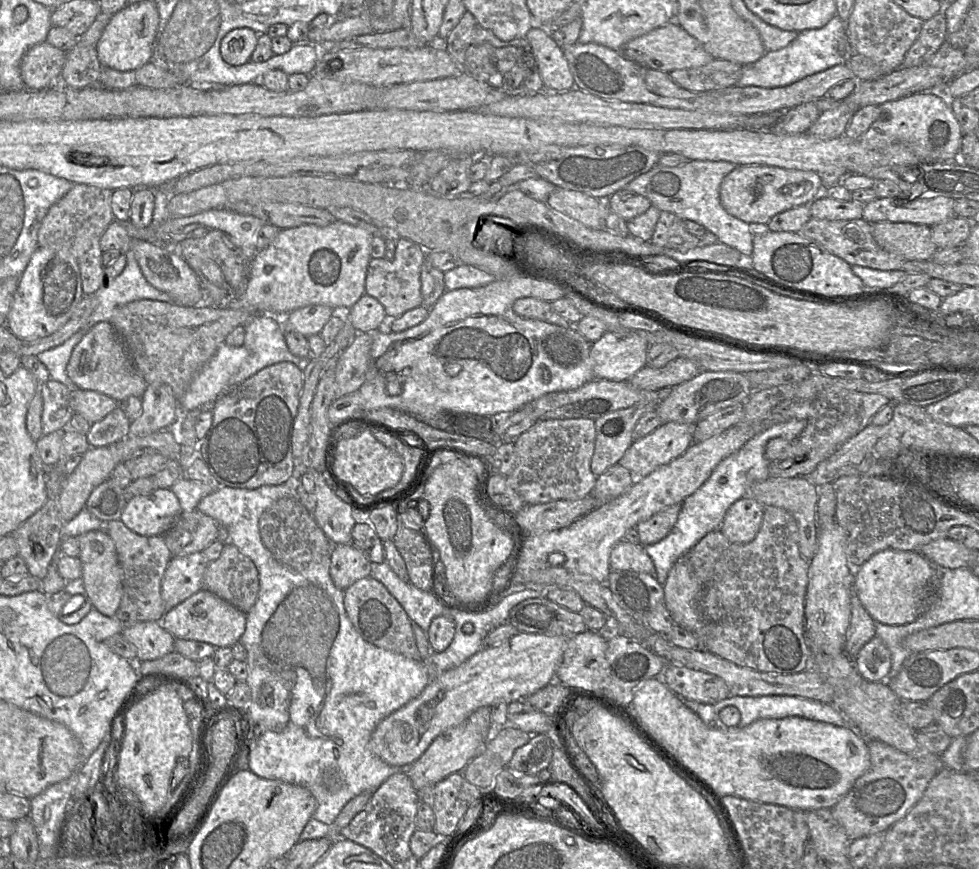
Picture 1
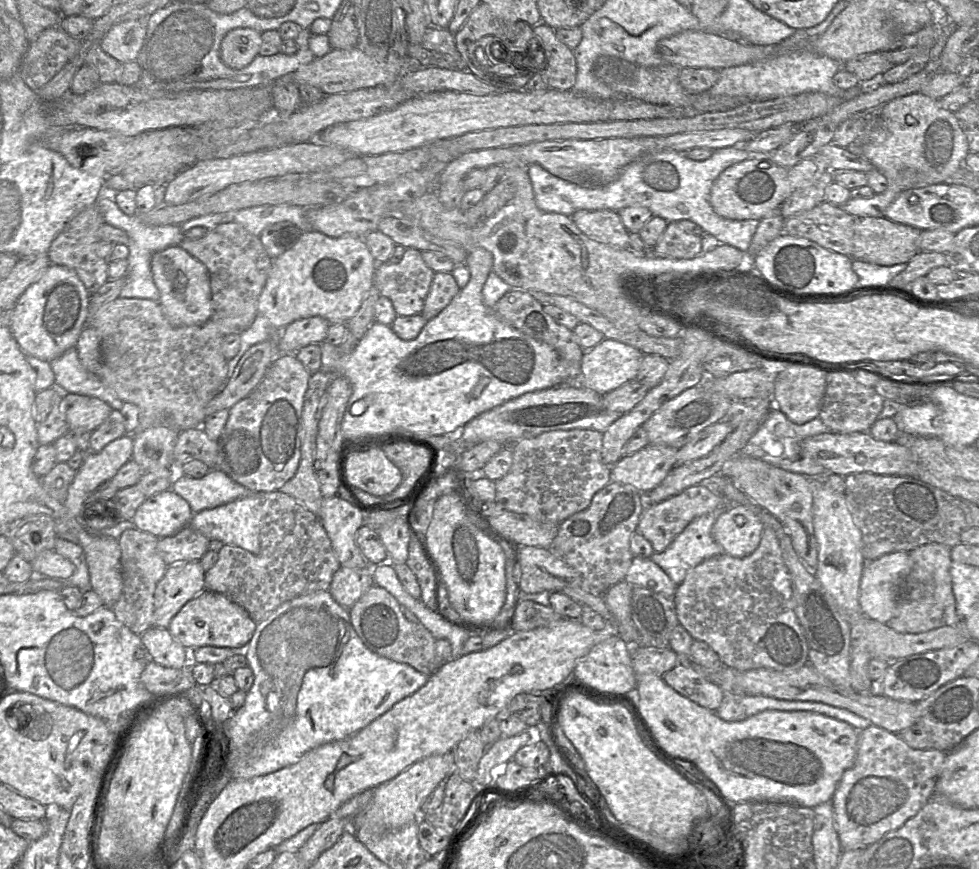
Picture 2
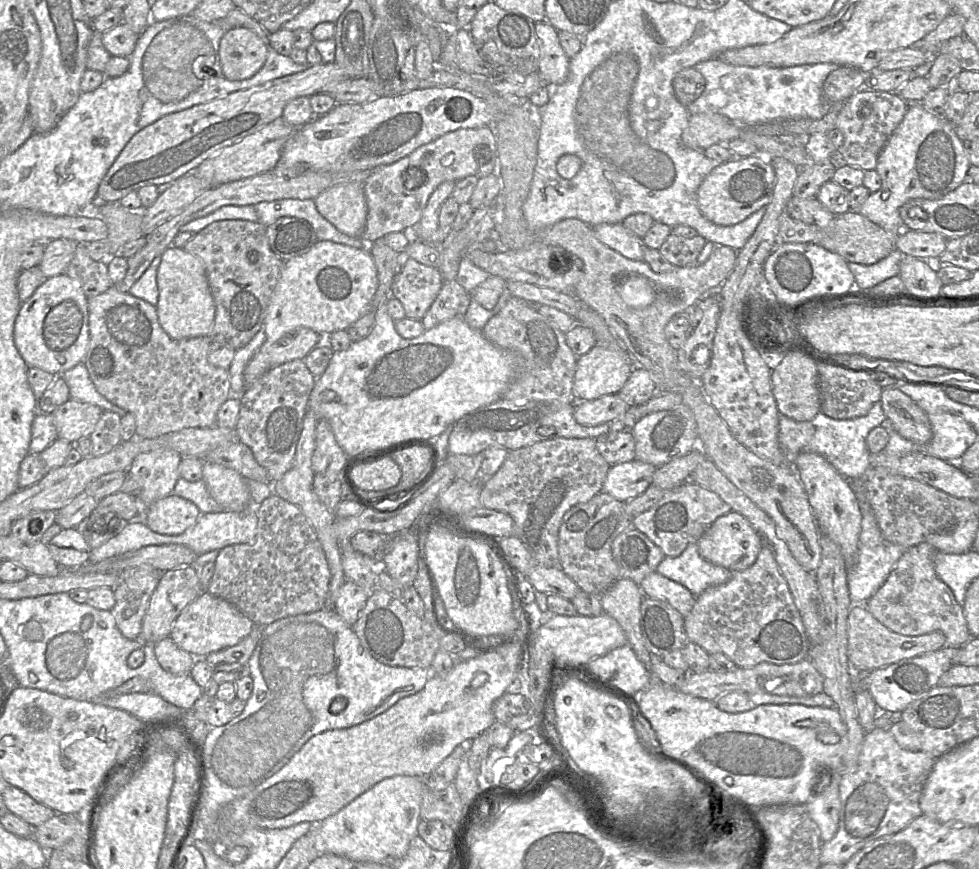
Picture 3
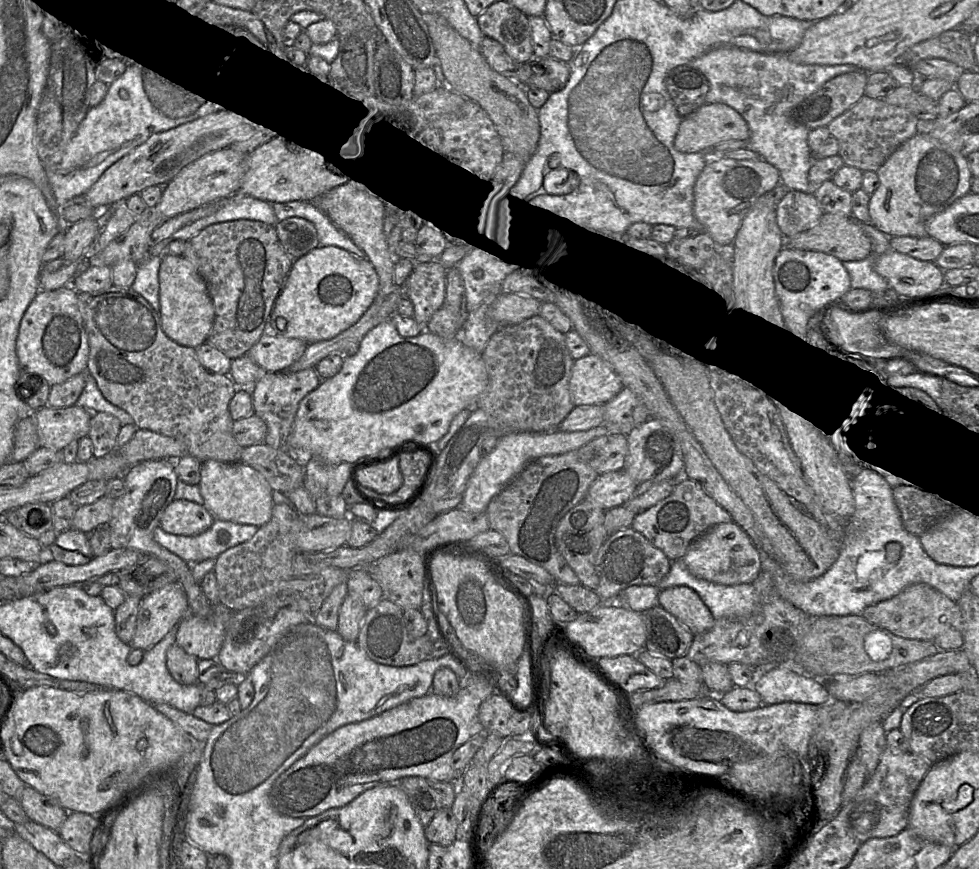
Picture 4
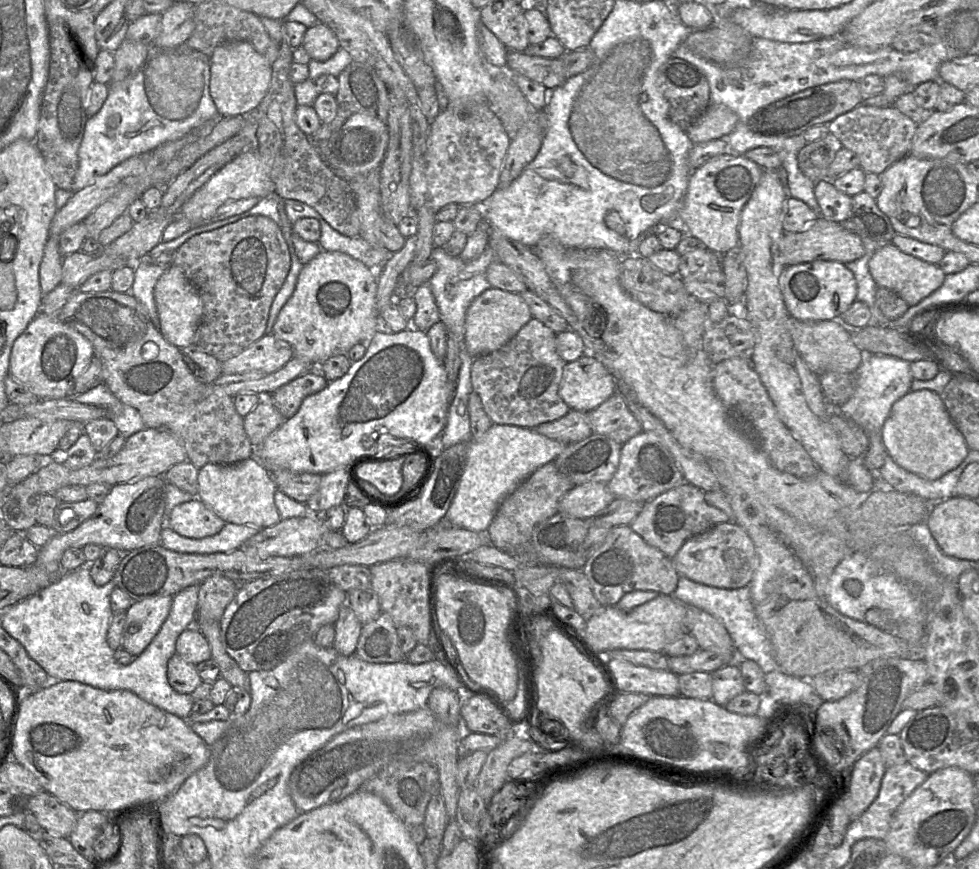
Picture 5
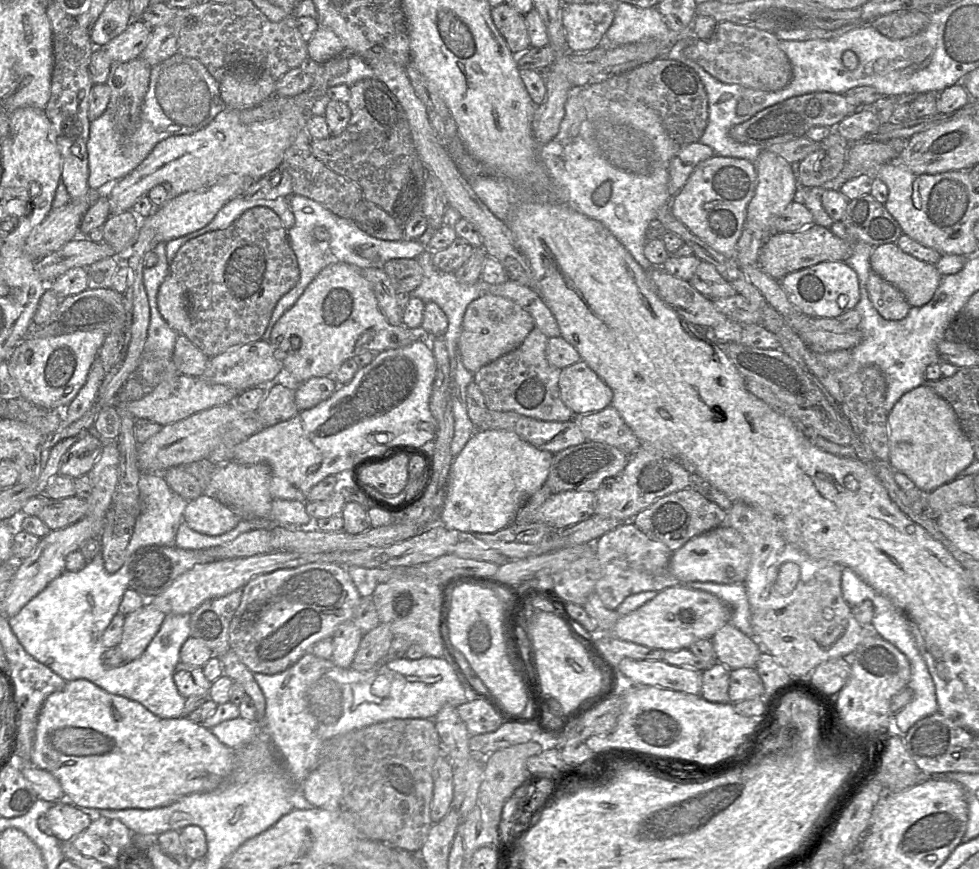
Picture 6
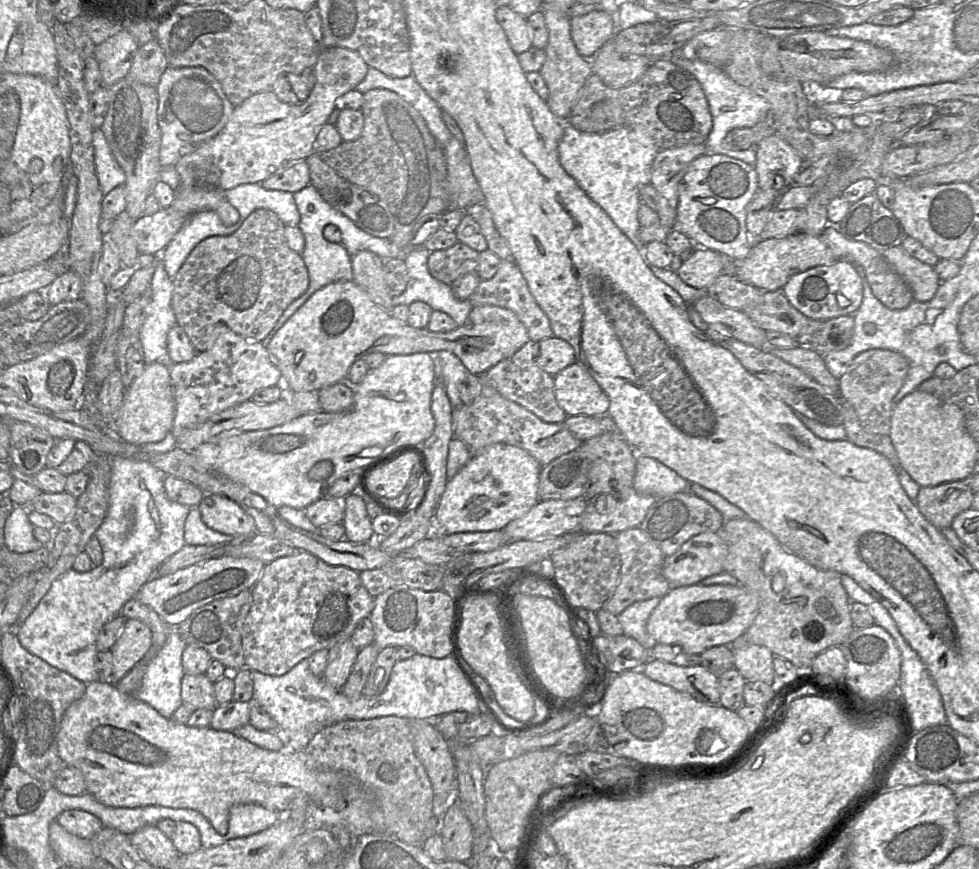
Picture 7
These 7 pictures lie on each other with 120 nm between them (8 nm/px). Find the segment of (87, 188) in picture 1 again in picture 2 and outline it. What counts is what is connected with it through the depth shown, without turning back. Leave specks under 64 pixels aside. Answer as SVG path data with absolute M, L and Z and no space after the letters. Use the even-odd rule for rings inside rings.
M95 204L91 205L79 212L67 223L52 241L47 251L51 263L73 270L90 295L94 294L109 280L107 273L108 262L100 258L95 252L96 244L100 240L98 229L103 223L105 223L103 216L97 206Z

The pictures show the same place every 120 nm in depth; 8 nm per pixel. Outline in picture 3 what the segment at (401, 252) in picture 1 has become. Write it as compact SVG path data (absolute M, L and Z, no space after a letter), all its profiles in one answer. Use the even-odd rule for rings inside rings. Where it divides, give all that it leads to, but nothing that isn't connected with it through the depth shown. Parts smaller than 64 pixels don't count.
M409 258L402 271L394 275L390 295L402 303L407 318L422 320L443 282L438 268Z

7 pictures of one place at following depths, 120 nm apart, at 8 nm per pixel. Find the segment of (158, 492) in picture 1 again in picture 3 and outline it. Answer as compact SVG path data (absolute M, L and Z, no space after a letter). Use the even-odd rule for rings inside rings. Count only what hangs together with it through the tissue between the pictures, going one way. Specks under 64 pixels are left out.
M170 494L147 507L145 524L154 532L163 535L180 535L192 527L201 512L191 501Z

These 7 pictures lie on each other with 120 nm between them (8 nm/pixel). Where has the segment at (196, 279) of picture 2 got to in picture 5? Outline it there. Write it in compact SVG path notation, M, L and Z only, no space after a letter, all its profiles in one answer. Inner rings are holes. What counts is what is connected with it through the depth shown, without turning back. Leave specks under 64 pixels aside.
M170 264L157 280L154 300L159 318L159 331L164 339L182 349L193 344L198 324L203 315L203 302L198 290L187 279L182 269Z

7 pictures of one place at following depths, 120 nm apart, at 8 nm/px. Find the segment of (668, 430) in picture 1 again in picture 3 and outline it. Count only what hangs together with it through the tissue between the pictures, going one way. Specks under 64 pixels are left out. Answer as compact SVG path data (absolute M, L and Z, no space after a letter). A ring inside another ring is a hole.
M638 460L610 466L602 491L626 502L642 494L652 483L656 467Z

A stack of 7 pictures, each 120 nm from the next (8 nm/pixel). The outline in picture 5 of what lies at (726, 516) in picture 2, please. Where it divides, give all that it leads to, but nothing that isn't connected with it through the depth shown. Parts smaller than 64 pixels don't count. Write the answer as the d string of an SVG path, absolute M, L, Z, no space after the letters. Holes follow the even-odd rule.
M727 521L689 538L672 558L672 562L680 576L693 582L721 589L737 589L749 586L758 558L745 530L735 522Z

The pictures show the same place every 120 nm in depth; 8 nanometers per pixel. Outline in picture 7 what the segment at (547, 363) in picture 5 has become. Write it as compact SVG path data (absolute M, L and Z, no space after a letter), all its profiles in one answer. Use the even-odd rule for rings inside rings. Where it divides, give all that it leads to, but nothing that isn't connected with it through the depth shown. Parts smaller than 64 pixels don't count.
M529 340L512 356L500 361L486 372L487 382L504 398L526 408L544 422L563 423L568 415L558 405L554 393L554 376L537 365L539 342Z

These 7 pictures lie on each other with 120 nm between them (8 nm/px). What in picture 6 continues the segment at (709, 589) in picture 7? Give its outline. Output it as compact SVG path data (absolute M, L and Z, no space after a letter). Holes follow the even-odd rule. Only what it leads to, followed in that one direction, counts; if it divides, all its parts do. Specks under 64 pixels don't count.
M680 584L658 592L638 609L619 617L609 634L620 640L663 651L688 649L698 640L711 639L729 623L729 618L729 608L717 596Z

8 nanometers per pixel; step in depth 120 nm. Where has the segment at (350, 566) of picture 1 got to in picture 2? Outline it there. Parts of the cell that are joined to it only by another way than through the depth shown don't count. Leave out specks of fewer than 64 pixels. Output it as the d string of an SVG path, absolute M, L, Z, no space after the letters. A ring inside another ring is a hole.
M341 566L333 575L329 592L342 607L350 609L374 585L372 571Z

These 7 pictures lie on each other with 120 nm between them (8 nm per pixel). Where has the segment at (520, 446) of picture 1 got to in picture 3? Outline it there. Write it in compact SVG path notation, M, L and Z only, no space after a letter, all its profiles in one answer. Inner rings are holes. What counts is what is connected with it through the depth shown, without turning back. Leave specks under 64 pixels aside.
M551 438L508 452L500 469L482 481L481 506L508 514L514 522L514 535L537 562L561 569L558 556L558 532L564 514L573 506L585 503L602 491L610 465L596 448L592 438Z

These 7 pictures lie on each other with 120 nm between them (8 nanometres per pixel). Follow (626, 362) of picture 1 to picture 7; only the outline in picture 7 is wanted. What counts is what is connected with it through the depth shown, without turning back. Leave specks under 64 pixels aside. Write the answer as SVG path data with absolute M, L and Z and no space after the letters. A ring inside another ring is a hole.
M578 361L554 376L558 405L568 416L605 415L609 398L589 371Z

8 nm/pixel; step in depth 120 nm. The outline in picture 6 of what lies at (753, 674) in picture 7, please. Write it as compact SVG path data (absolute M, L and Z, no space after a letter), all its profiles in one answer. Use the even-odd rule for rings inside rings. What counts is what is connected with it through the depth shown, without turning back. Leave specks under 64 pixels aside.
M727 623L710 639L716 654L716 662L729 670L754 668L762 653L756 639L749 637Z

